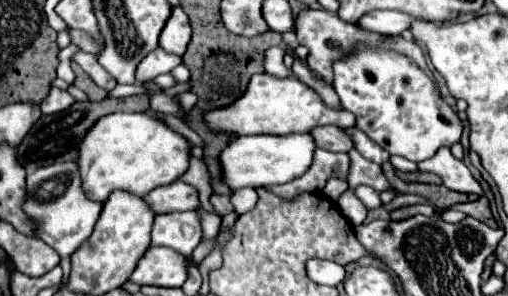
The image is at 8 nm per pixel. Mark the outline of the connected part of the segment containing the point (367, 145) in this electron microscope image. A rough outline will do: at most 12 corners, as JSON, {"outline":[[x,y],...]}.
{"outline":[[357,127],[343,129],[369,161],[383,163],[389,153]]}

